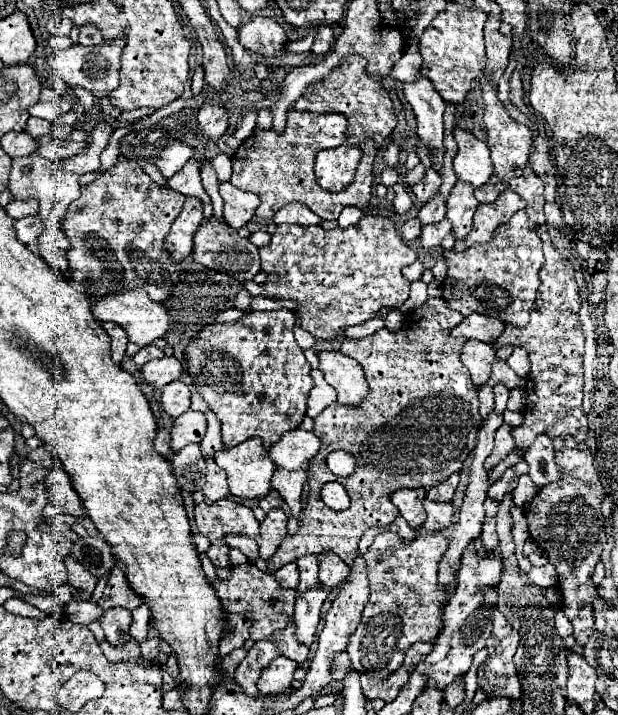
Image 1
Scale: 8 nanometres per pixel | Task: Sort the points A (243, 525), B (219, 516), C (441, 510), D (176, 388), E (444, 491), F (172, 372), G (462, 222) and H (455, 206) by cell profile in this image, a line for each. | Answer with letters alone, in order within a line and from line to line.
A B
C
D
E
F
G H

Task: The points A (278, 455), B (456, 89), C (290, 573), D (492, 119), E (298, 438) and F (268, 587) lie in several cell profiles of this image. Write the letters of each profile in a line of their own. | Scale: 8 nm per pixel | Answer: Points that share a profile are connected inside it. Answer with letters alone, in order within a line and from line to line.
A E
B
C
D
F

